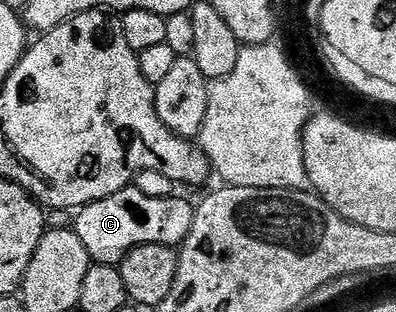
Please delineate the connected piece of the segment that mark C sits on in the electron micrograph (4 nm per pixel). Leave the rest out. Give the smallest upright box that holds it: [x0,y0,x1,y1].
[74,186,196,265]

